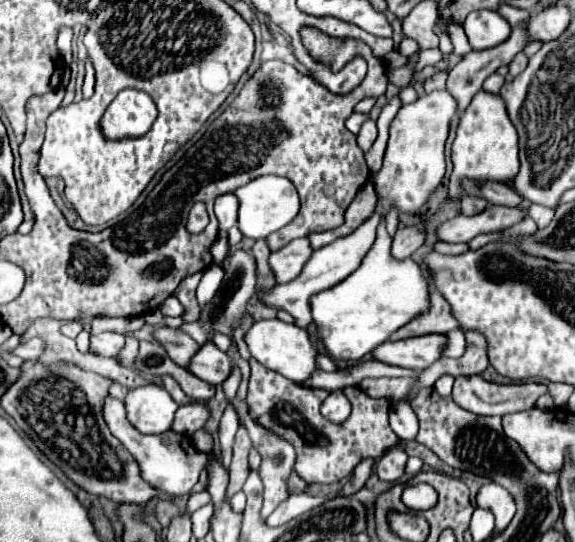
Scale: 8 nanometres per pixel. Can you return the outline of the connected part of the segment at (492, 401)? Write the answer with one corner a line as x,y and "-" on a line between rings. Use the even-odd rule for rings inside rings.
459,376
455,378
453,384
453,400
457,406
479,414
479,416
505,416
505,414
513,414
513,412
523,412
533,408
533,404
537,402
537,398
541,394
547,392
547,386
543,384
509,384
509,386
501,386
501,384
493,384
483,380
481,376

